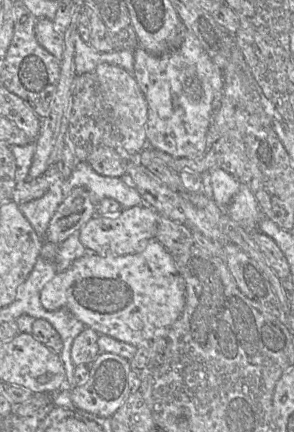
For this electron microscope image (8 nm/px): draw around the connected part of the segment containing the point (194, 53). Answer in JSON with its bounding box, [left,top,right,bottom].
[133,31,224,158]

